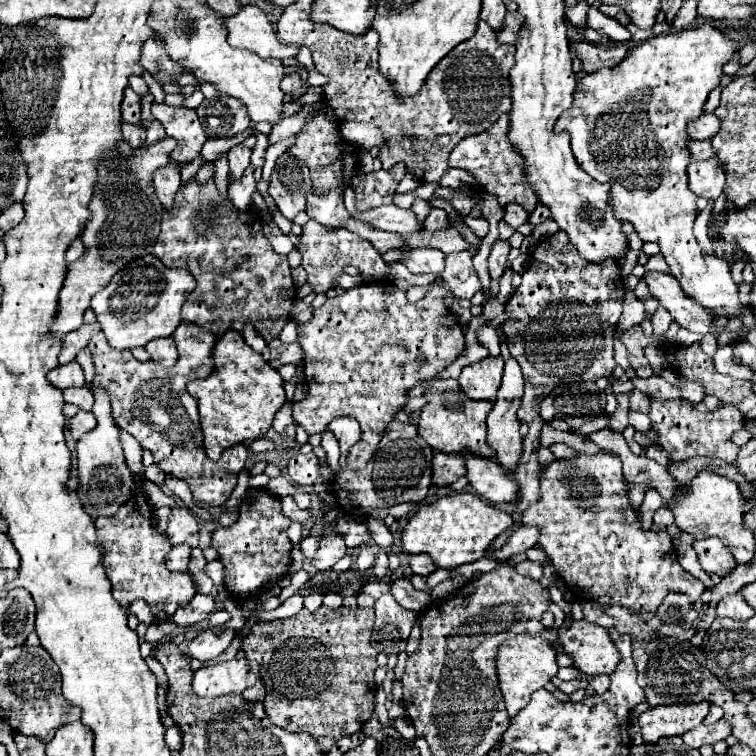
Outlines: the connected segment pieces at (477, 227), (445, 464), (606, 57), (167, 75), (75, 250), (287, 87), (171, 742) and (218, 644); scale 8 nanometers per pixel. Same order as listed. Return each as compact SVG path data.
M465 217L463 221L465 221L465 223L467 223L467 227L473 231L473 235L475 235L475 237L479 237L479 239L483 239L483 237L489 233L489 223L487 223L487 219L473 219L473 217Z
M435 453L433 457L433 483L437 487L451 485L459 477L467 475L465 471L465 459L461 455L449 455L449 453Z
M571 43L571 49L575 51L575 55L581 59L583 63L583 71L593 73L605 67L615 67L617 63L621 63L621 59L625 59L627 55L627 47L625 45L593 45L593 43Z
M159 37L147 39L143 53L141 53L141 65L151 73L151 75L159 75L165 81L171 81L171 77L177 77L181 73L187 73L181 63L173 61L167 51L165 51L165 43Z
M80 238L75 239L71 243L65 254L65 260L67 264L76 261L79 257L81 257L81 255L83 255L84 252L85 252L85 247L81 239Z
M298 73L285 76L280 84L280 88L289 97L293 97L293 93L305 93L307 91L306 84L301 84L301 78Z
M177 725L171 727L171 729L167 729L167 733L165 733L165 741L167 741L167 745L169 745L171 751L181 751L183 737L181 737L181 731L179 731Z
M225 629L219 633L205 631L187 643L187 655L195 657L199 661L213 661L231 645L233 635L235 635L233 629Z

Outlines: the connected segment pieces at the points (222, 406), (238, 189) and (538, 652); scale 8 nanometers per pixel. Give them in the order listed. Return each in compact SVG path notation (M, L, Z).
M227 331L215 345L213 351L215 371L207 379L195 379L187 385L189 395L199 405L201 429L203 429L203 447L211 461L219 461L221 453L245 441L261 439L271 423L275 413L285 403L283 377L273 369L259 353L255 353L241 337L239 331Z
M251 165L245 169L245 175L241 181L229 183L229 195L239 211L245 211L251 205L251 195L257 189L257 181L255 181L253 173L255 173L255 167Z
M513 637L509 641L505 641L499 647L499 655L497 655L497 675L499 675L499 687L507 705L507 713L513 717L517 715L517 711L521 711L529 699L531 693L545 687L559 671L557 665L557 653L555 649L541 637Z

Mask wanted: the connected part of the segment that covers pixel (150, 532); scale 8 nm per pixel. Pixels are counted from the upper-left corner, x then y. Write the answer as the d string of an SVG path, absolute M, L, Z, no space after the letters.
M141 493L133 495L115 515L111 517L97 517L95 525L97 525L97 541L103 547L103 567L107 571L107 577L111 579L113 585L113 597L127 609L131 601L135 599L143 599L149 603L153 617L157 621L165 621L171 619L171 615L177 611L177 607L185 607L193 595L195 595L195 585L191 581L191 577L187 573L173 573L165 567L165 555L171 547L169 539L165 533L159 533L153 525L153 511L151 505L145 501L145 497Z

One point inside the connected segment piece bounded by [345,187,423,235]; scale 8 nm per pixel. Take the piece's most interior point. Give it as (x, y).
(389, 217)

